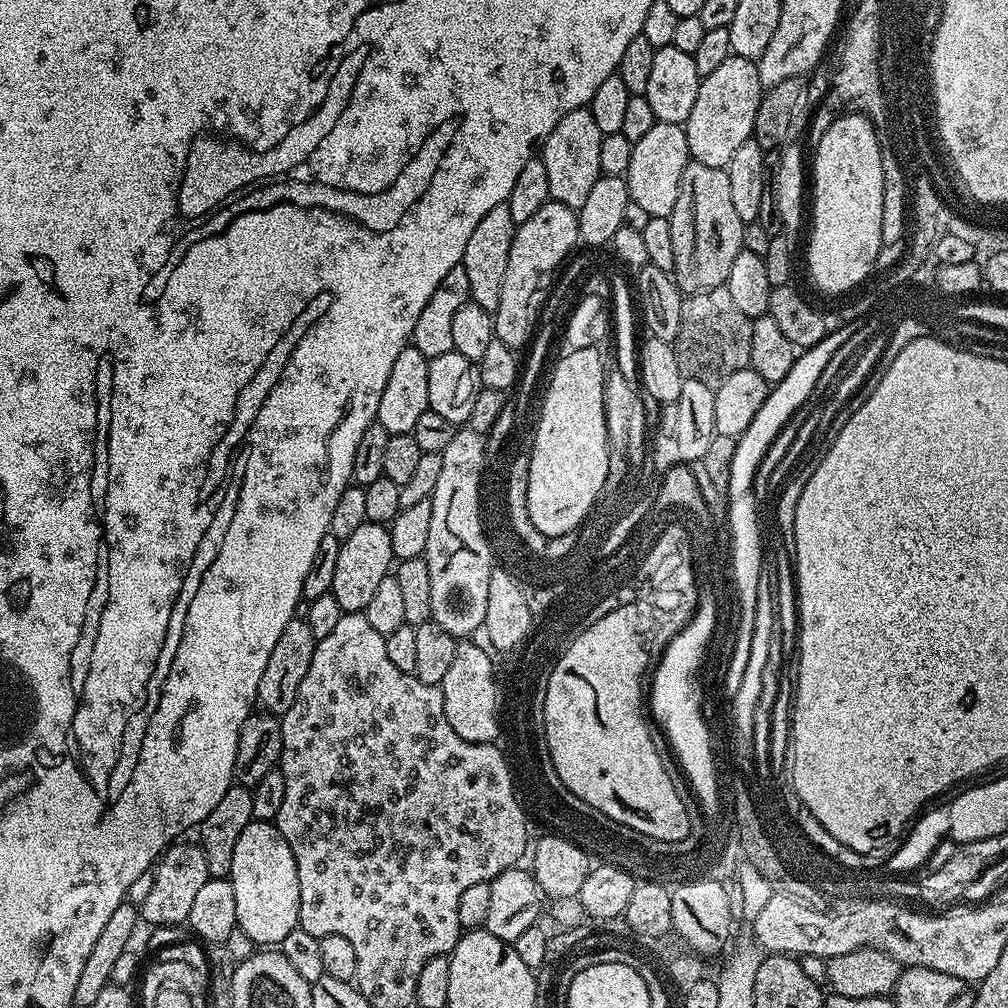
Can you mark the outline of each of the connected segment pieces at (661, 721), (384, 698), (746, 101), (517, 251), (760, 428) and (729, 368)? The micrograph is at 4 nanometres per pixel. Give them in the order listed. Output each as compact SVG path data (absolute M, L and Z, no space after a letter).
M701 587L698 592L696 608L692 612L692 617L686 622L686 626L677 634L666 646L666 650L660 656L660 663L656 665L651 673L652 678L652 712L655 723L659 724L663 732L668 735L668 745L675 752L677 760L684 767L684 775L694 790L698 790L700 797L704 800L712 800L715 795L713 788L712 764L709 757L714 752L714 736L710 731L710 724L704 721L704 708L697 705L697 693L702 689L701 683L693 683L696 676L700 676L702 665L705 663L705 652L708 644L711 642L713 632L718 628L716 623L716 604L718 605L718 596L711 587Z
M345 612L342 618L338 618L332 633L316 642L310 670L306 670L306 678L302 678L302 686L298 686L298 698L294 698L294 706L279 717L282 754L278 767L282 778L286 778L286 798L282 798L282 810L278 810L274 823L282 838L290 842L290 850L294 850L294 862L298 866L298 927L306 930L306 934L319 937L342 934L347 938L358 957L354 983L361 992L376 992L377 1001L412 1002L416 998L418 974L422 974L424 963L435 956L448 956L460 941L462 929L458 922L458 898L462 898L462 890L478 886L478 882L483 880L490 882L502 874L502 870L517 867L523 856L525 859L530 848L529 817L515 783L507 776L507 761L503 754L495 750L494 744L475 744L466 742L466 738L458 738L458 734L454 734L454 726L446 722L442 690L437 685L422 682L411 672L398 670L386 655L384 638L374 630L374 626L370 626L363 612Z
M733 54L701 79L694 110L690 110L690 118L682 127L688 136L689 157L702 162L702 166L727 168L730 158L734 158L734 150L738 150L742 142L753 139L754 118L762 95L756 65L755 60Z
M550 198L527 222L516 225L514 242L510 242L510 258L506 261L506 275L502 278L502 295L494 313L496 339L506 342L506 346L520 350L533 339L558 273L577 251L576 244L581 243L576 214L577 209L562 206L562 202Z
M818 348L814 352L806 349L797 355L794 366L790 366L790 374L786 374L786 378L782 378L782 382L769 387L766 402L762 402L758 414L754 414L754 422L750 422L750 426L746 426L746 430L741 436L736 437L734 458L730 462L731 497L739 493L750 494L754 492L757 485L754 474L758 474L758 466L762 462L766 450L770 450L774 438L778 438L781 430L793 423L792 415L811 396L814 396L818 386L818 378L822 378L822 370L826 370L826 362L822 356L818 356Z
M727 286L693 292L682 299L682 322L678 322L678 334L674 341L678 370L685 380L706 382L715 389L734 370L750 365L750 334L753 317L742 314L730 298Z

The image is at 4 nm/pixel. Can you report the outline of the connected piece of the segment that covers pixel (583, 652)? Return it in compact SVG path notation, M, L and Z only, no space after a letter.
M634 611L612 613L600 624L587 630L577 640L569 643L559 655L559 660L549 675L546 686L544 716L546 742L550 746L550 758L558 778L582 802L590 802L594 810L602 810L614 822L630 826L643 837L658 838L673 845L686 838L690 830L690 818L686 806L682 806L678 793L670 783L670 774L662 770L658 750L650 742L649 721L644 720L640 709L640 688L636 680L645 679L642 661L646 658L645 625Z

